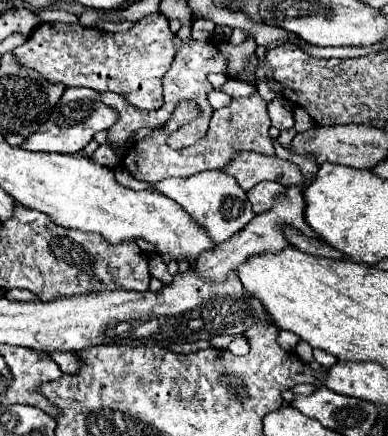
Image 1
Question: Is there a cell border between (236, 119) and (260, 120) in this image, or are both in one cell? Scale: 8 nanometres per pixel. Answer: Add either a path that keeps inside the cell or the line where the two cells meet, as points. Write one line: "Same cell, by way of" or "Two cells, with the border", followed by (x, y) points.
Same cell, by way of (248, 122)

